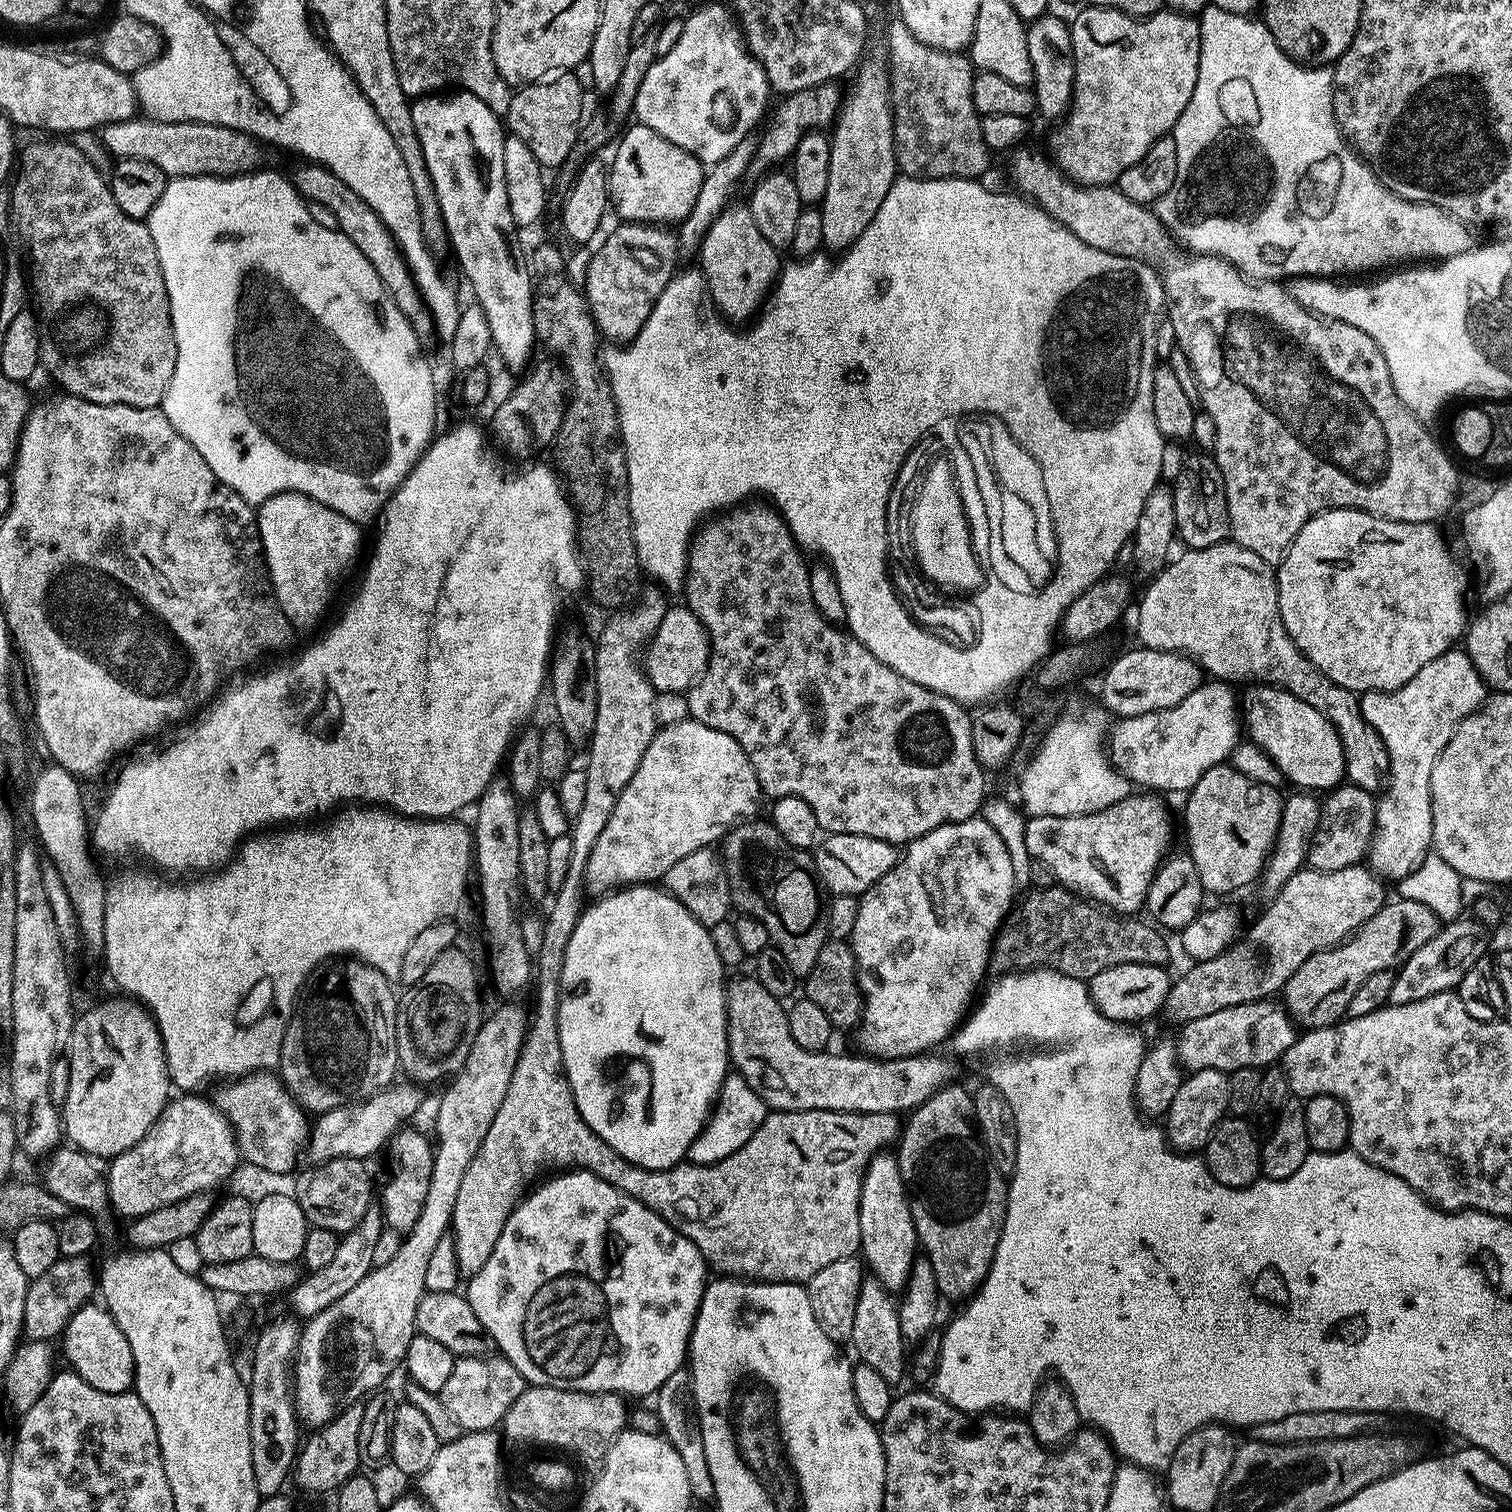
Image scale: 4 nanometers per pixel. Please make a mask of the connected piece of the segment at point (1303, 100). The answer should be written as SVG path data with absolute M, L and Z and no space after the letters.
M1211 6L1205 7L1199 13L1198 19L1200 22L1198 82L1194 82L1194 94L1190 94L1190 102L1186 110L1182 110L1182 114L1176 120L1175 128L1170 133L1178 146L1178 175L1174 178L1174 186L1170 186L1170 190L1166 190L1163 198L1157 200L1154 205L1154 211L1164 223L1164 227L1181 245L1189 244L1184 246L1196 254L1221 256L1223 260L1229 260L1249 280L1293 276L1340 278L1343 277L1343 272L1368 272L1371 268L1384 268L1387 264L1400 266L1405 262L1428 262L1433 258L1442 261L1450 256L1470 251L1474 246L1474 240L1472 240L1473 229L1469 225L1438 206L1414 204L1411 200L1404 200L1401 196L1389 192L1387 188L1380 185L1380 180L1368 169L1359 154L1353 152L1352 145L1340 133L1340 127L1334 118L1331 67L1305 66L1293 60L1280 49L1274 34L1270 34L1263 19L1230 14L1230 10Z

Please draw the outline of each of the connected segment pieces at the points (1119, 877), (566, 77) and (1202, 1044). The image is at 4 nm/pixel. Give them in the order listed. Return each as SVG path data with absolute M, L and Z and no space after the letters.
M1133 794L1106 810L1081 816L1033 816L1025 823L1024 837L1026 850L1033 861L1045 864L1063 887L1083 894L1091 903L1113 914L1136 914L1145 907L1148 899L1148 888L1165 859L1164 850L1168 846L1168 835L1172 824L1168 821L1168 812L1159 795Z
M564 70L551 78L525 84L512 94L506 117L507 131L526 142L530 154L534 154L536 161L545 169L558 167L578 148L581 139L580 115L584 112L584 88L576 74L575 71Z
M1271 999L1255 1000L1252 1004L1242 1006L1226 1006L1226 1010L1218 1010L1215 1014L1206 1014L1206 1018L1194 1018L1183 1025L1180 1032L1180 1041L1175 1041L1174 1052L1181 1065L1189 1073L1201 1072L1202 1070L1218 1070L1225 1074L1231 1074L1234 1070L1243 1068L1267 1069L1275 1065L1294 1046L1298 1035L1295 1023L1282 1011L1279 1003Z

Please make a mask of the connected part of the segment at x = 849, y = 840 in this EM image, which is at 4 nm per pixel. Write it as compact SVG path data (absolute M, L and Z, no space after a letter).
M833 832L825 835L815 845L814 859L821 885L827 891L829 888L829 893L859 898L894 867L898 859L898 848L897 845L878 838Z

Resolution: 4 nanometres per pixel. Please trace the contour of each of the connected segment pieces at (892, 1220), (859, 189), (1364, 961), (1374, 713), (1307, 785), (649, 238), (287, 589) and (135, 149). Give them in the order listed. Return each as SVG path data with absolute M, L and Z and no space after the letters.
M877 1154L864 1171L860 1187L860 1247L862 1260L871 1275L892 1294L908 1285L912 1263L918 1259L918 1241L914 1218L910 1214L908 1192L895 1155Z
M864 62L859 65L855 76L856 85L849 96L847 93L843 97L830 132L830 182L826 182L826 194L818 205L824 248L828 250L846 250L859 238L862 230L874 222L882 198L890 194L892 183L898 179L888 69L883 63Z
M1396 898L1393 904L1392 901L1385 902L1378 914L1374 914L1374 918L1367 920L1348 939L1332 948L1315 952L1306 958L1306 962L1302 962L1302 966L1298 966L1298 970L1282 989L1282 1004L1287 1015L1304 1030L1328 1028L1340 1023L1348 1016L1354 990L1358 990L1358 986L1362 986L1370 974L1399 969L1406 958L1414 954L1414 950L1426 946L1426 942L1434 938L1441 926L1435 914L1420 902L1403 898Z
M1467 651L1443 652L1434 662L1426 662L1406 686L1393 692L1365 692L1359 697L1360 709L1368 725L1382 738L1390 758L1387 786L1376 805L1376 824L1367 854L1369 867L1383 879L1401 880L1418 868L1430 854L1432 845L1432 803L1430 802L1430 770L1438 754L1450 742L1454 730L1464 717L1477 712L1486 699L1486 685L1468 658Z
M1256 684L1242 700L1242 720L1246 725L1246 736L1251 743L1262 749L1278 766L1285 781L1290 785L1297 784L1297 789L1311 790L1316 794L1324 794L1337 787L1345 779L1344 751L1338 738L1338 730L1314 706L1302 702L1302 698L1294 698L1284 688L1273 688L1270 684Z
M620 222L617 225L604 241L599 241L600 249L584 272L582 295L597 333L608 342L627 342L640 333L656 304L657 293L651 292L651 288L655 289L657 284L652 275L663 266L672 248L674 252L674 236L667 227L654 224Z
M279 492L264 500L256 512L256 525L260 531L260 544L264 547L268 581L272 584L272 593L276 595L282 614L293 626L310 623L327 606L328 595L332 592L332 579L343 568L350 567L352 559L359 554L361 525L301 492Z
M133 118L106 124L102 129L104 148L113 158L145 159L162 170L168 178L178 176L215 176L227 178L255 172L261 167L264 152L261 141L255 136L239 132L236 128L227 128L217 124L203 124L202 122L162 122L147 118Z

